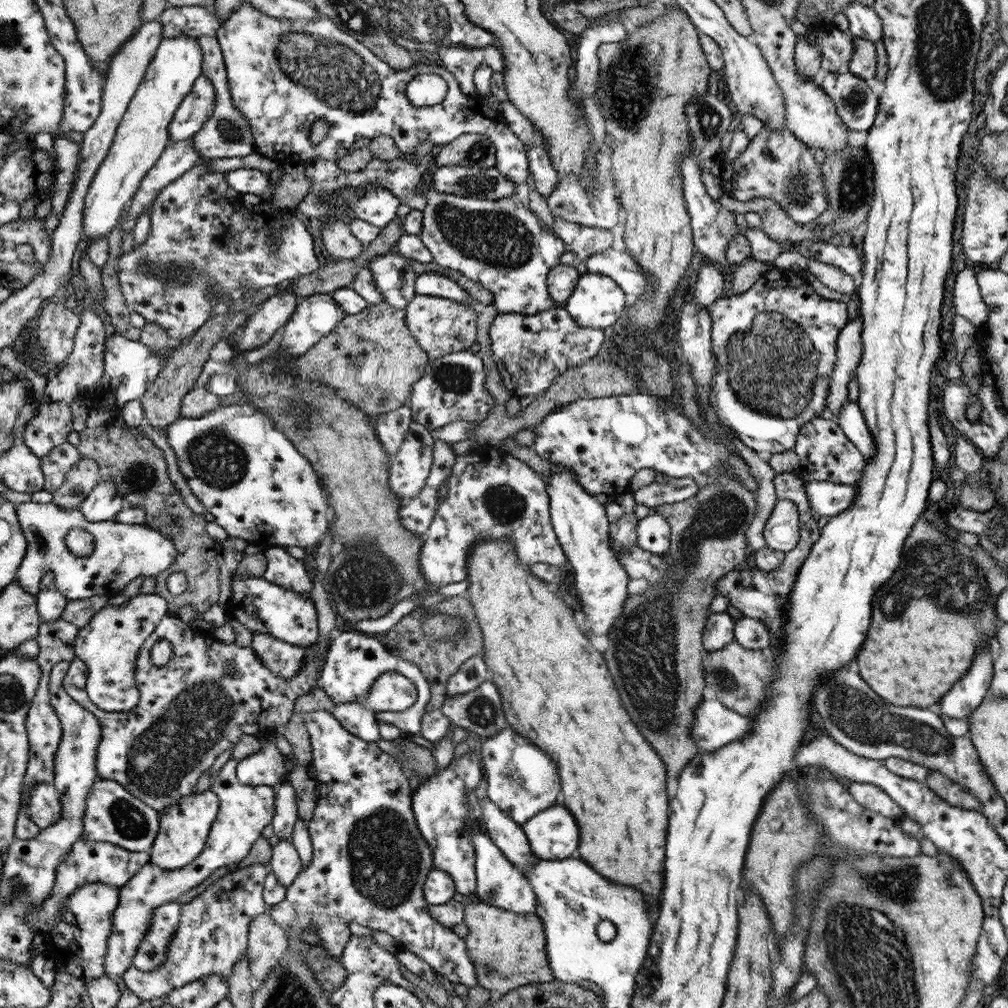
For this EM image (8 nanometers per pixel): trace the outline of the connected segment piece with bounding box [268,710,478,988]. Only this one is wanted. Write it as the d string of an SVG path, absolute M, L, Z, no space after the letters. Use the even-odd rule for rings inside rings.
M320 710L314 712L305 712L303 714L305 727L310 735L311 745L311 766L314 769L313 779L318 783L317 786L317 805L314 809L314 814L311 822L307 823L307 829L311 838L314 856L312 862L307 868L302 868L294 882L287 888L286 899L282 903L270 906L268 914L272 916L272 920L279 924L280 928L287 930L289 936L290 930L294 931L298 938L310 926L313 926L318 938L320 938L320 948L324 948L331 957L342 956L346 950L347 945L351 942L352 934L350 933L350 923L358 923L366 929L374 932L376 930L386 932L392 936L398 944L404 949L412 951L417 957L420 957L430 967L432 967L438 975L446 977L454 985L464 985L466 988L474 988L478 985L476 982L476 974L474 974L474 966L470 957L467 955L467 947L465 939L460 938L455 934L452 928L440 926L436 920L432 920L432 916L428 914L428 904L424 900L423 886L426 882L428 873L434 868L433 866L433 852L429 847L428 841L421 835L420 829L417 827L416 819L412 810L412 795L413 790L410 789L407 774L401 769L397 760L390 754L382 751L375 742L365 741L361 737L354 736L348 732L341 724L340 721L328 711Z

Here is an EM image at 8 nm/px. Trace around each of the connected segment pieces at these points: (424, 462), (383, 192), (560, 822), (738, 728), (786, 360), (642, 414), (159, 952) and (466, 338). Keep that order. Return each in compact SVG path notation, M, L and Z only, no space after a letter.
M413 421L398 453L390 457L390 488L402 500L418 497L426 485L434 455L431 432Z
M379 185L374 190L367 192L352 207L356 219L364 220L382 230L397 218L396 212L400 204L397 196Z
M552 806L536 813L522 825L534 854L544 860L576 856L580 832L574 816L564 806Z
M705 700L695 710L691 737L700 748L714 752L751 732L753 720L726 708L718 700Z
M774 266L743 293L737 295L733 293L728 297L720 297L717 302L709 306L709 313L712 321L711 345L717 360L717 371L712 379L709 399L716 414L720 417L720 422L728 425L728 428L736 434L740 442L744 443L746 447L752 448L758 454L766 456L793 449L802 426L810 420L820 417L823 409L827 407L831 376L837 359L837 338L850 319L847 304L843 301L820 296L804 277L790 268Z
M644 393L612 395L601 398L578 398L576 401L564 404L554 412L543 416L543 420L530 429L536 438L532 448L542 459L549 463L564 465L575 474L575 479L580 487L590 495L604 493L612 498L623 493L631 485L633 475L644 468L652 468L659 473L664 473L672 478L693 478L699 487L722 486L724 475L736 475L740 484L750 492L757 492L758 483L751 474L747 462L740 458L728 443L716 438L710 441L704 433L700 433L698 426L692 425L690 420L678 406L673 405L668 399L656 398Z
M178 902L160 905L156 908L155 919L152 920L148 934L144 936L143 943L132 965L135 970L154 972L164 964L168 954L168 944L174 938L174 932L180 926L180 910L182 905Z
M415 294L404 310L406 324L417 343L427 352L430 362L451 352L468 351L475 342L478 310L475 310L472 306L449 298Z

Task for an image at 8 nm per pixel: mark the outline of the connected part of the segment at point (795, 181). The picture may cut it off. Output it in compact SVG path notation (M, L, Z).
M764 124L742 155L732 162L724 160L721 163L720 182L724 192L734 200L775 200L793 222L802 227L813 223L829 207L823 174L813 150L787 128L775 130Z

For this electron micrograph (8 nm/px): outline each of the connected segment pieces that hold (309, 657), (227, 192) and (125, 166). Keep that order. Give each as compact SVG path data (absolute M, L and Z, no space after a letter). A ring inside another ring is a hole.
M166 614L164 618L156 625L154 632L143 642L142 648L138 653L138 658L136 658L136 668L135 668L135 679L137 680L137 687L139 688L139 702L134 709L124 712L106 712L102 711L96 704L90 701L90 697L87 695L87 676L89 673L88 667L84 662L74 658L69 664L68 672L63 680L63 687L65 691L69 693L75 701L78 701L80 705L90 711L94 716L99 717L100 724L103 727L103 738L100 739L100 744L98 748L98 771L99 779L115 780L119 781L126 789L130 790L136 797L140 800L146 801L148 805L157 811L162 811L169 806L172 806L175 802L183 799L185 796L190 796L196 791L196 782L200 776L204 776L204 772L210 769L214 760L224 752L224 750L231 750L233 746L240 740L242 734L258 734L262 732L262 720L264 720L264 728L285 728L291 719L292 710L294 710L294 705L296 705L296 700L304 694L308 694L314 687L319 684L319 676L321 675L322 660L320 660L320 655L324 655L324 650L320 648L318 644L312 644L305 648L305 663L304 666L298 670L295 677L290 677L283 679L277 677L271 669L266 668L264 664L260 666L260 660L258 660L257 654L254 649L250 646L242 647L236 645L236 643L224 643L217 639L213 634L194 632L182 619L176 615ZM166 639L168 642L172 643L174 647L174 652L172 658L168 661L166 666L154 666L150 660L151 648L156 644L157 640ZM231 664L235 668L235 673L233 675L227 675L225 673L225 666Z
M204 161L203 164L196 164L196 166L190 170L185 171L180 178L177 178L174 182L168 184L168 186L165 186L158 193L158 196L151 206L151 230L150 233L148 233L147 239L144 240L140 246L136 245L129 252L121 252L118 258L117 277L125 298L125 303L129 306L130 310L142 314L147 322L160 325L174 342L186 342L190 336L194 335L195 332L212 317L217 304L223 302L227 296L235 295L248 286L254 289L264 288L264 286L282 286L288 281L291 282L301 276L312 274L320 268L318 256L316 256L316 252L314 252L312 234L306 230L306 226L304 226L300 220L296 220L294 210L272 207L270 200L265 196L236 192L235 189L227 183L225 174L226 172L212 172L211 165Z
M192 36L164 38L151 66L147 69L139 91L120 119L110 154L103 160L88 189L84 208L82 239L94 243L118 226L147 172L158 162L170 142L170 124L182 101L191 93L196 80L203 75L203 53L199 41Z

